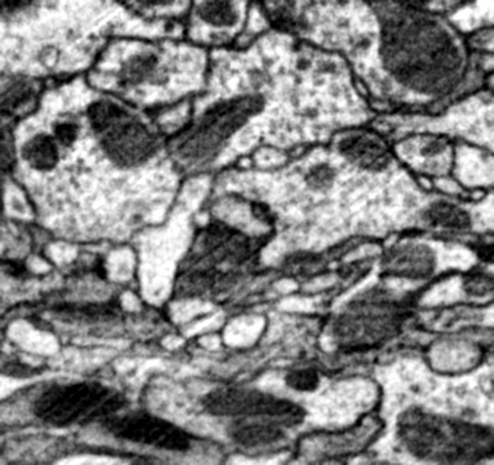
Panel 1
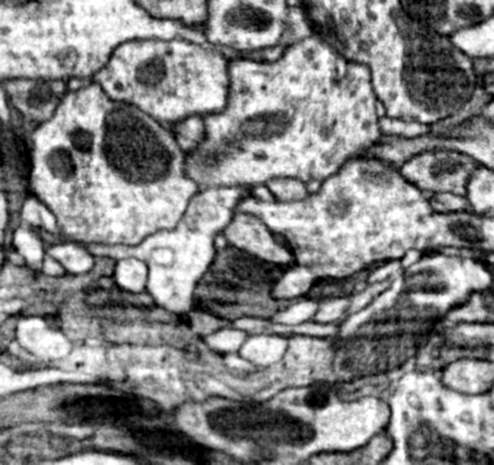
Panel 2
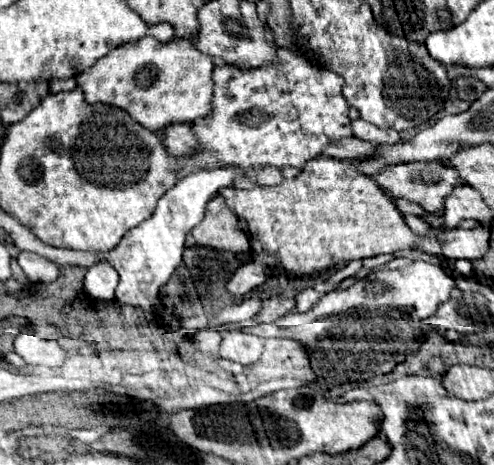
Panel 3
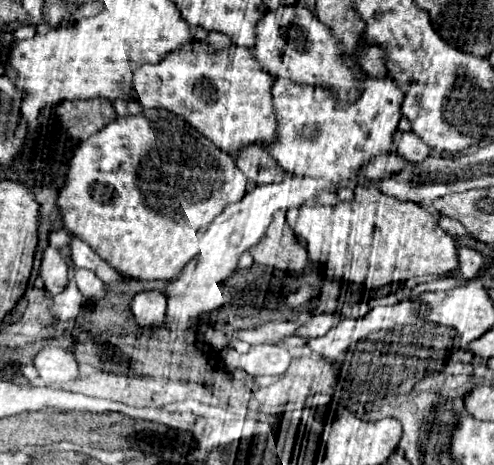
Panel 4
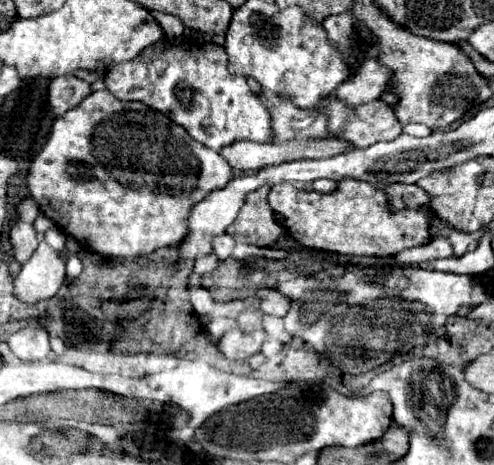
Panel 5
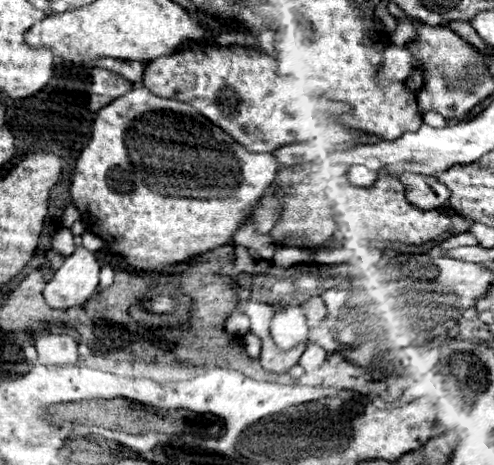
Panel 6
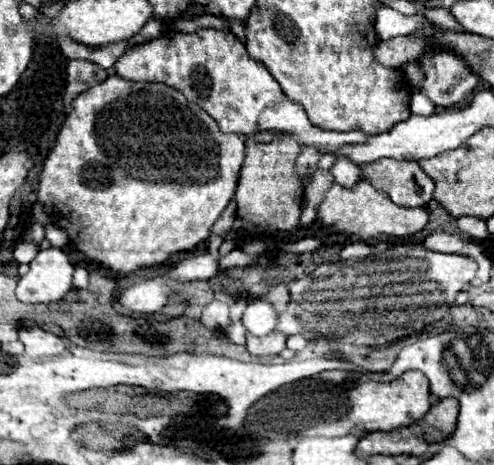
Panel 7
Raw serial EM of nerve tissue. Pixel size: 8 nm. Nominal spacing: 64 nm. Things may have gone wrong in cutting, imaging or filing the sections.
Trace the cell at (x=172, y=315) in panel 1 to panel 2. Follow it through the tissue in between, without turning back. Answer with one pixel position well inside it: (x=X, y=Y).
(x=202, y=323)

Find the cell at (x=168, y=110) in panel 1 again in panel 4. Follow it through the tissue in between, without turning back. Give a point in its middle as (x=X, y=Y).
(x=255, y=163)

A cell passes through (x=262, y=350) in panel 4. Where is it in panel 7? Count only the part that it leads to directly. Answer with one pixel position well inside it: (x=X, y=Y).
(x=273, y=344)

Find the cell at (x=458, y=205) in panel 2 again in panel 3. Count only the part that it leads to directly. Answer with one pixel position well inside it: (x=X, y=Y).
(x=406, y=207)

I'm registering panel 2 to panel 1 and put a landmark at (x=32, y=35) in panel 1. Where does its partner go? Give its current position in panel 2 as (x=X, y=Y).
(x=51, y=35)

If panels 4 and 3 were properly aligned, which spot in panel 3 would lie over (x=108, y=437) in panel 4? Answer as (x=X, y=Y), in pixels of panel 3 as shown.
(x=93, y=415)

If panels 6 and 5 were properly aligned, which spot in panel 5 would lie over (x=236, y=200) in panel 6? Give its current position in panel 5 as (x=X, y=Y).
(x=196, y=198)

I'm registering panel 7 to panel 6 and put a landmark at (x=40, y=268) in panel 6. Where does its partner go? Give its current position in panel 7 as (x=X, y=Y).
(x=9, y=268)

